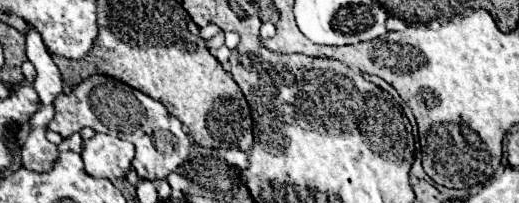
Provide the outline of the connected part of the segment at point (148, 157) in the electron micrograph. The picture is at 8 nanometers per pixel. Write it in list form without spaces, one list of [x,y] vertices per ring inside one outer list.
[[[101,73],[87,77],[75,85],[71,93],[61,93],[55,99],[55,119],[49,123],[49,129],[67,139],[83,127],[91,127],[97,133],[107,133],[131,141],[135,145],[135,159],[131,167],[139,177],[149,181],[159,181],[173,173],[187,159],[191,149],[191,141],[183,133],[181,121],[173,117],[159,101],[125,85],[115,77]]]

